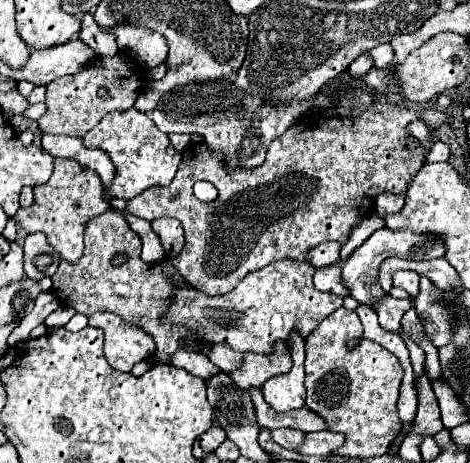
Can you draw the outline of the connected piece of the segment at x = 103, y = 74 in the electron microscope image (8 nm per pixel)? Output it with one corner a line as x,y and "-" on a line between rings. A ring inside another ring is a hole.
119,51
113,57
97,57
93,65
85,67
75,75
65,75
47,85
47,113
39,119
39,127
43,133
55,135
85,135
93,129
109,111
127,111
135,105
135,99
143,85
151,81
149,69
145,69
137,61
127,61
127,53
-
99,87
107,87
109,97
101,99
97,95

